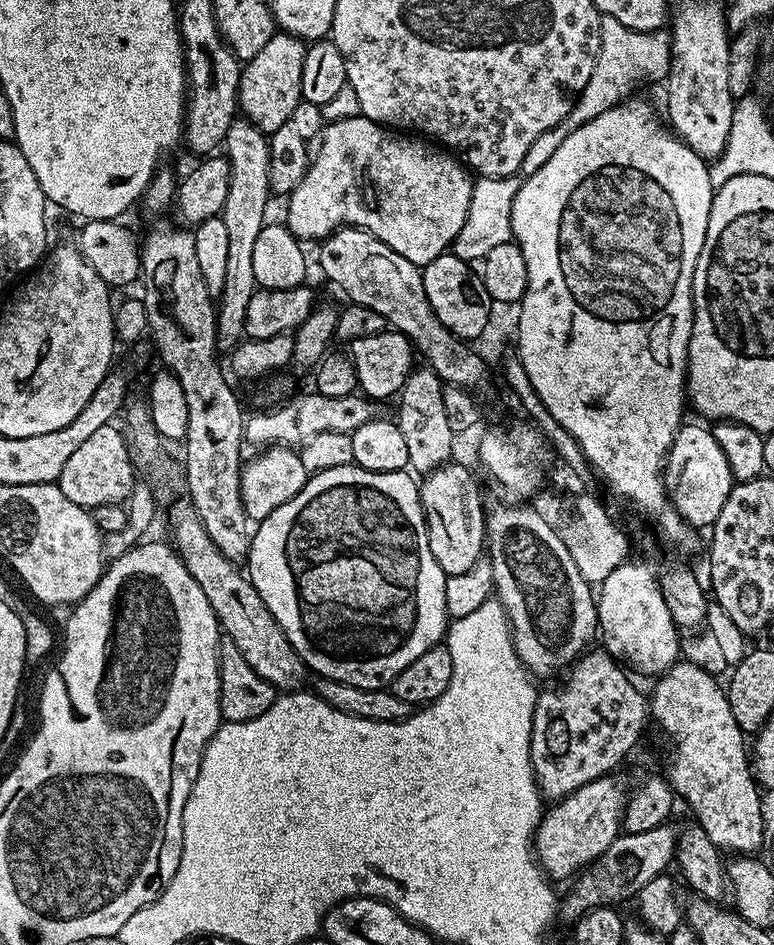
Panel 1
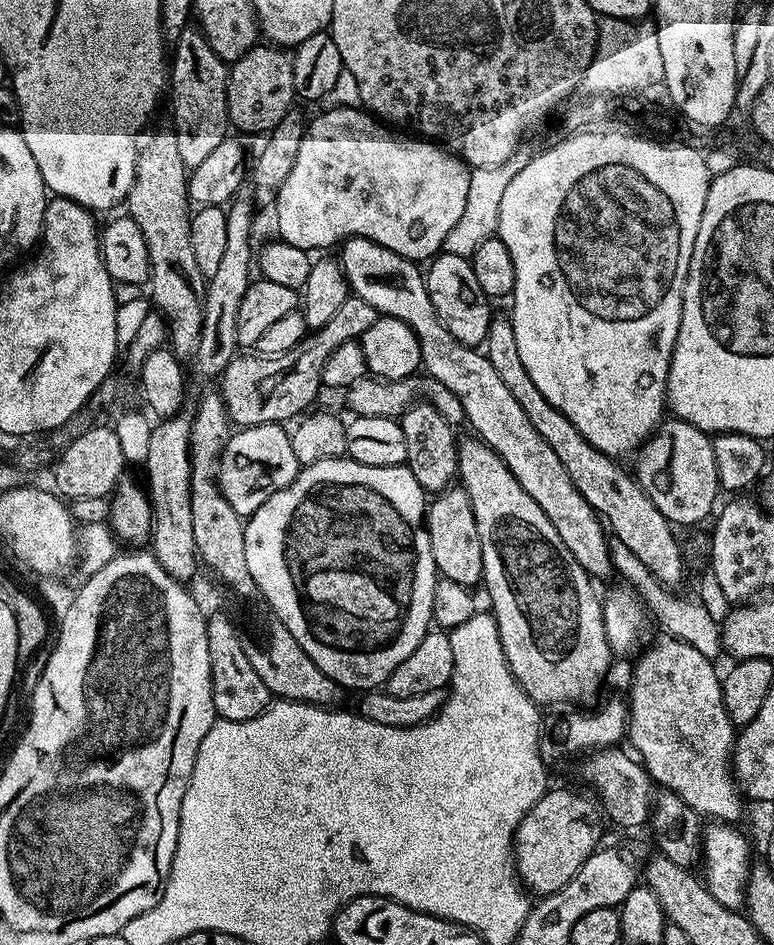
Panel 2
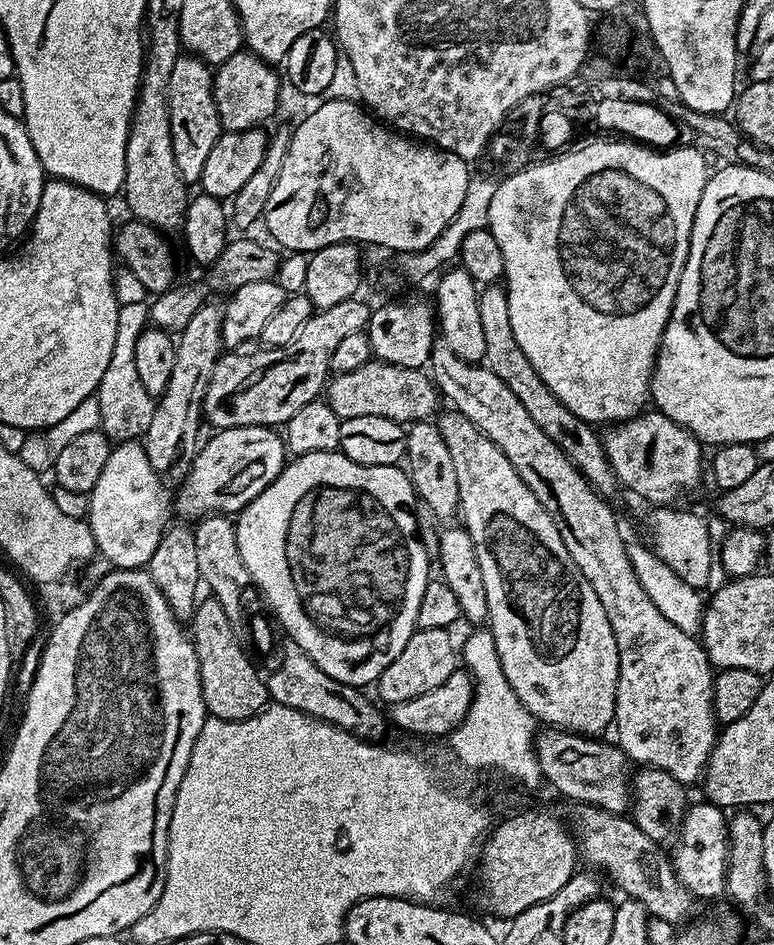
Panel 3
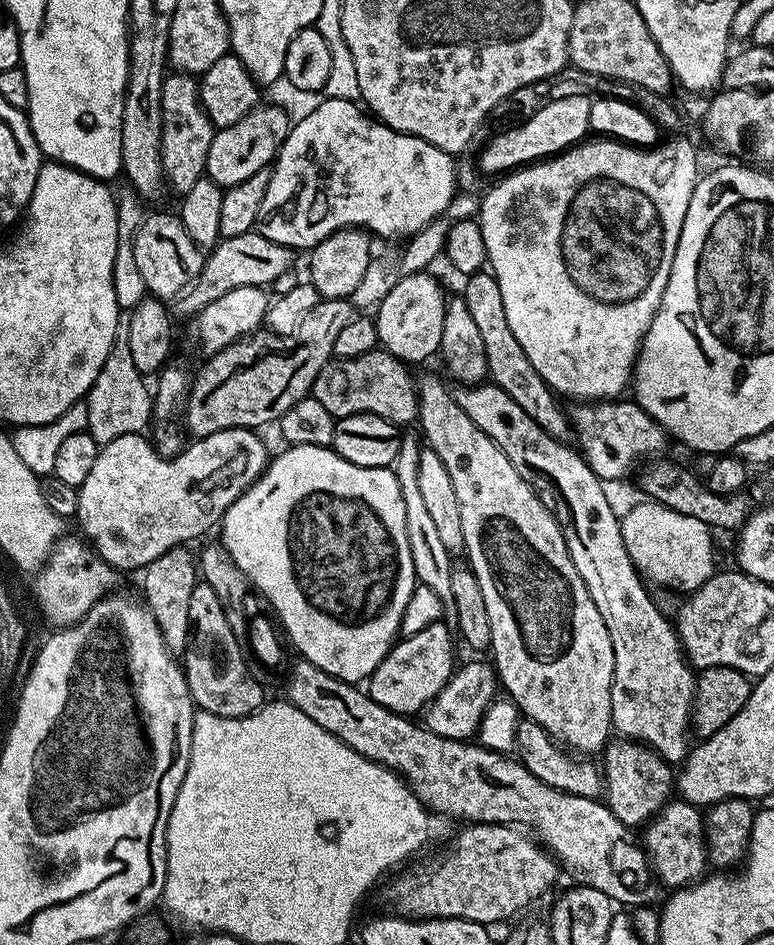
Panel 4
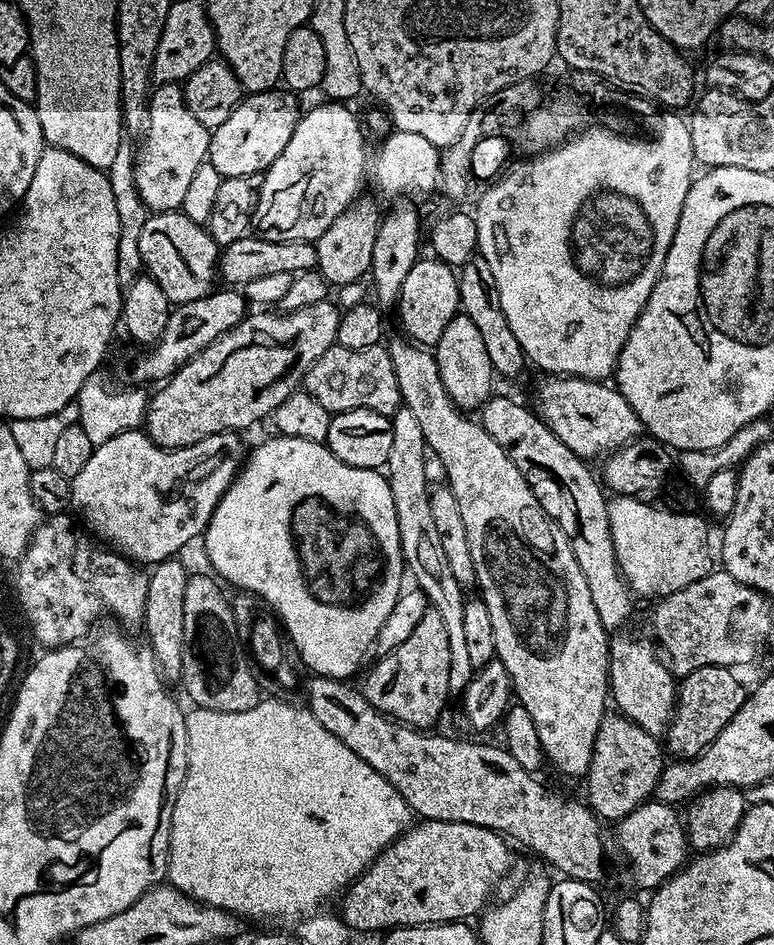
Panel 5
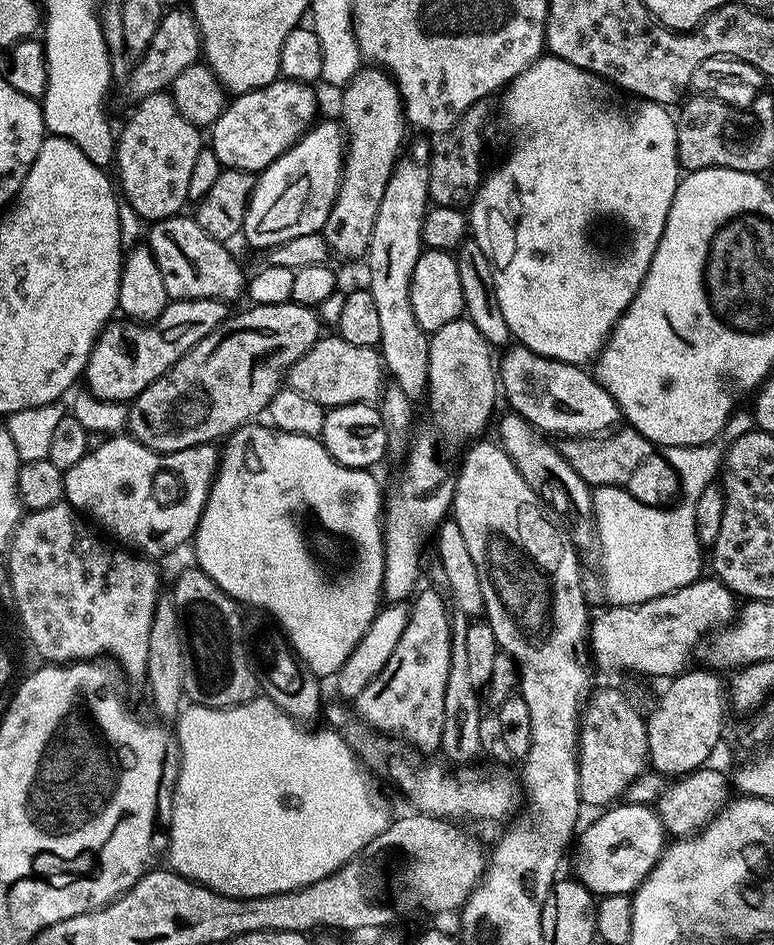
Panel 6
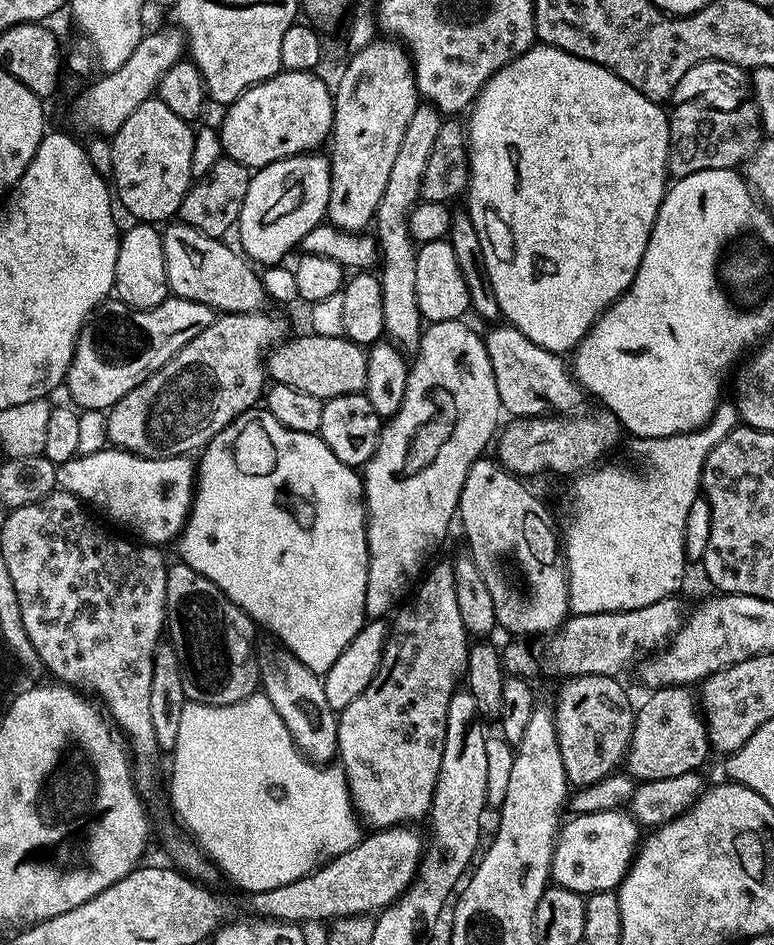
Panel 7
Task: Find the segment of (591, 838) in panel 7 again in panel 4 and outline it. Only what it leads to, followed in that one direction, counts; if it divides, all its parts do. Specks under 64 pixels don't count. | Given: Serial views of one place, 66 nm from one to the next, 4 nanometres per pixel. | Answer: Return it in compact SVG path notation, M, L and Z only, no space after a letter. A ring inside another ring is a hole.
M679 798L673 799L664 805L661 812L656 813L654 819L643 829L643 832L642 847L648 853L648 863L652 866L655 879L665 889L675 890L685 887L705 875L704 863L707 865L710 860L706 847L706 820L697 805L690 804L688 801Z

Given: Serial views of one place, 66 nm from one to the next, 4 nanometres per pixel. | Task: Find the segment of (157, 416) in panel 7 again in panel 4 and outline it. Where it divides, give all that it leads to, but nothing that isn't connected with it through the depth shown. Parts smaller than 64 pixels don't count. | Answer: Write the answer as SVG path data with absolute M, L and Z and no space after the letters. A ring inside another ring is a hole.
M321 299L321 302L310 310L310 314L306 314L306 318L300 323L298 329L298 341L300 344L292 344L296 342L289 342L285 337L277 336L275 334L267 334L268 336L260 336L261 334L253 334L243 340L237 340L235 344L226 346L221 352L213 352L207 358L208 361L200 368L200 373L195 373L194 379L191 381L190 387L188 389L188 398L184 405L184 410L182 413L183 423L186 425L187 431L191 433L193 437L199 438L206 435L214 434L215 431L226 430L227 428L249 428L253 430L260 430L263 424L268 424L271 422L279 421L282 414L286 414L286 410L290 410L290 406L294 406L294 402L298 402L304 396L311 393L312 387L315 384L315 380L320 373L320 371L325 367L325 365L331 361L333 357L332 352L334 348L334 341L341 334L343 327L348 326L349 322L355 319L356 310L353 308L349 299Z

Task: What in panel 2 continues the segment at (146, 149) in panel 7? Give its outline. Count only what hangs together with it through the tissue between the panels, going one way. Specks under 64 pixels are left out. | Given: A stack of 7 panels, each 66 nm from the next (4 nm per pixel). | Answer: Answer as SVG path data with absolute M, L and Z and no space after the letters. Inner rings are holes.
M189 26L182 30L182 34L174 41L170 52L170 96L172 92L172 121L171 127L178 138L178 151L182 153L182 162L189 170L197 168L212 151L222 142L229 139L230 125L228 122L228 107L226 106L226 86L228 85L229 65L225 64L210 46L199 27Z

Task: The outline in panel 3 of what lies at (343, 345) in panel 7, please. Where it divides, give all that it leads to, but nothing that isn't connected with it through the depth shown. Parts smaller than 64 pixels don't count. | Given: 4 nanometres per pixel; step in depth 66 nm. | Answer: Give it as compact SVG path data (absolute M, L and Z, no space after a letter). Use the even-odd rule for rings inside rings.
M375 358L353 371L337 373L327 383L326 399L341 419L385 417L403 425L433 417L440 403L435 384L423 369L396 367Z

